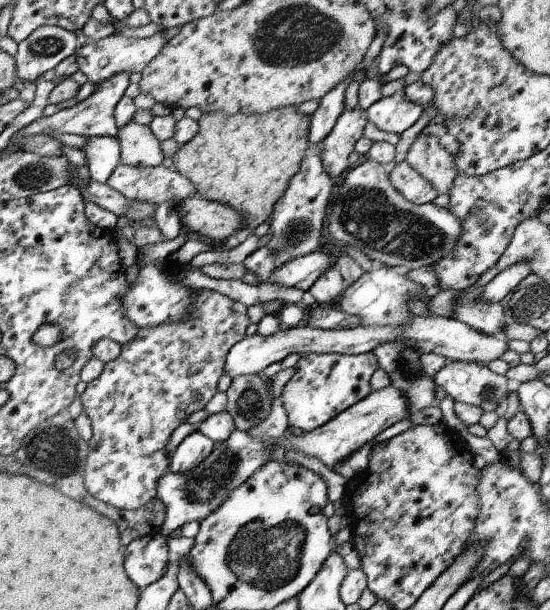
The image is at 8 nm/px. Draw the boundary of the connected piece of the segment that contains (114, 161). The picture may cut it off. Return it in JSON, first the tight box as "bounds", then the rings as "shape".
{"bounds":[81,136,121,185],"shape":[[[116,136],[88,137],[81,149],[86,155],[90,177],[106,185],[110,174],[121,163],[120,147]]]}

